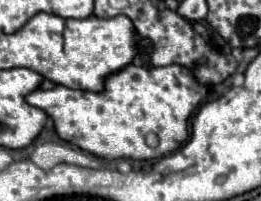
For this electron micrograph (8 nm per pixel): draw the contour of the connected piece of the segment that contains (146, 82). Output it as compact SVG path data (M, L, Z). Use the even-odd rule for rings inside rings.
M128 64L126 68L106 76L104 80L104 88L102 92L88 92L88 90L70 90L66 86L54 86L52 90L34 90L26 96L26 102L30 106L36 106L40 110L44 110L56 128L56 134L90 152L96 154L100 158L134 158L134 160L150 160L150 158L160 158L166 156L174 150L178 150L186 138L188 138L188 118L190 114L196 110L196 106L206 98L208 88L200 86L196 82L196 78L192 76L190 70L182 68L182 66L162 66L162 68L144 68L144 66L134 66ZM154 134L158 138L156 144L150 146L148 136Z

